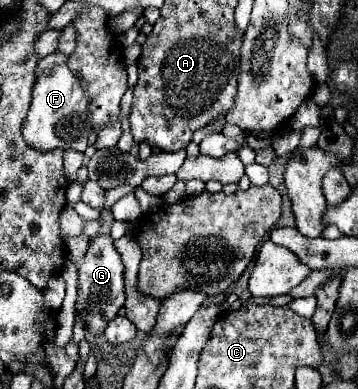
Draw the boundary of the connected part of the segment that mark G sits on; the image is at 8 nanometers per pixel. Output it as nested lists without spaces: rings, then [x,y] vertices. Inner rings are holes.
[[[100,235],[90,239],[88,253],[84,255],[78,269],[78,311],[84,319],[84,327],[92,333],[102,333],[110,319],[118,315],[124,307],[124,281],[122,281],[122,259],[114,249],[110,235]]]

